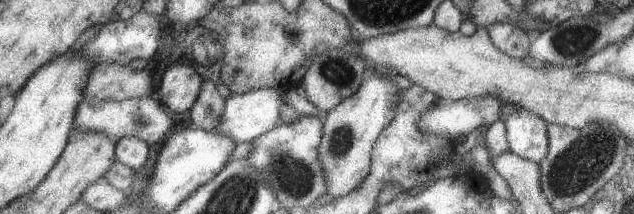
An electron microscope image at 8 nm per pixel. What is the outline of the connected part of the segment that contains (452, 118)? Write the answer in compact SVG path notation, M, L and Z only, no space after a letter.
M494 95L455 101L437 98L433 108L420 115L417 127L419 131L442 135L454 142L461 134L493 123L500 116L502 106L508 103Z

